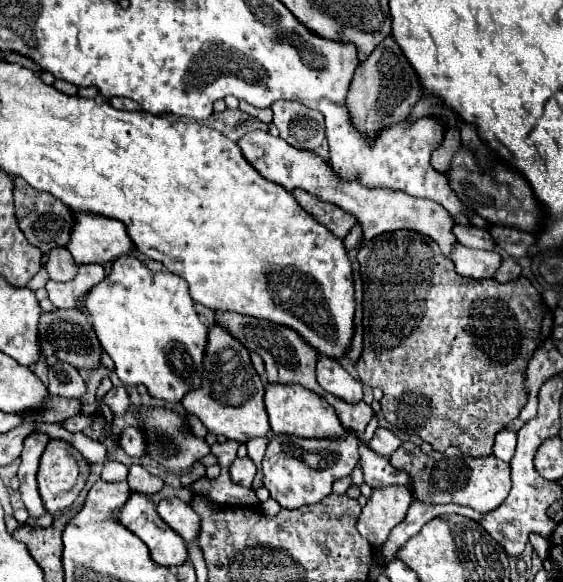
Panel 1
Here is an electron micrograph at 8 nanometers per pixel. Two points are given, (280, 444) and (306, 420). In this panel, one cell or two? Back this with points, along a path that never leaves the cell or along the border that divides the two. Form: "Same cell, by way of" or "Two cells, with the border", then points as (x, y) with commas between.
Two cells, with the border (271, 434), (297, 435), (305, 438), (339, 439), (341, 438), (341, 436), (345, 436), (346, 429)

